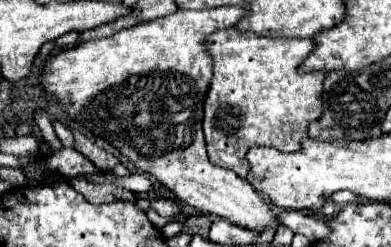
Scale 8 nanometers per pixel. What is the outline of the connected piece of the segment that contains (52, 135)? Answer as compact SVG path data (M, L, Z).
M36 109L34 111L34 120L35 125L37 125L37 127L39 127L39 131L41 131L41 137L51 145L51 149L53 149L53 151L59 151L63 145L61 145L61 141L57 139L55 129L53 129L51 119L49 115L47 115L47 111Z

